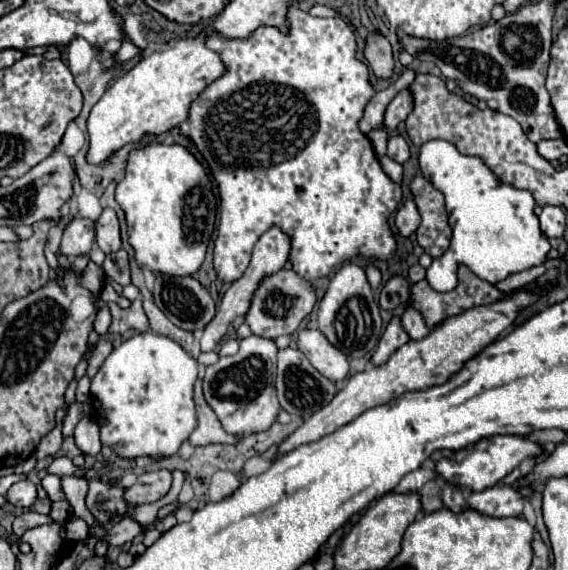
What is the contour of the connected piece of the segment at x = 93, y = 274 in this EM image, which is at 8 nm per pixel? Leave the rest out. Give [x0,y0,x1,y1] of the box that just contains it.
[85,262,103,294]

